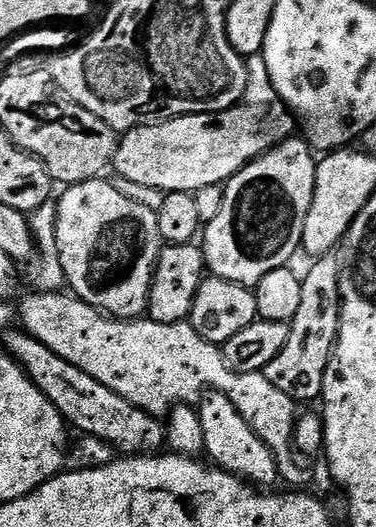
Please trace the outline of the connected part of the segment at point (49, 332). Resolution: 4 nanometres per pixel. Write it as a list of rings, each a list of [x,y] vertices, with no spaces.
[[[35,291],[30,294],[24,297],[23,304],[19,307],[19,315],[23,318],[22,330],[30,333],[49,349],[53,349],[57,357],[65,357],[69,365],[77,365],[77,369],[89,373],[93,381],[101,381],[101,385],[105,385],[105,389],[113,389],[117,397],[125,397],[125,401],[137,405],[137,409],[156,417],[166,417],[180,405],[198,404],[209,389],[225,393],[225,397],[229,397],[229,401],[237,405],[237,413],[245,417],[249,429],[253,429],[253,433],[257,433],[257,437],[261,437],[261,441],[265,441],[265,445],[275,455],[275,460],[279,462],[280,480],[284,484],[292,483],[295,486],[292,488],[295,489],[306,488],[303,486],[310,481],[311,471],[295,460],[295,455],[297,456],[295,424],[301,418],[300,404],[296,403],[293,397],[281,393],[281,389],[276,389],[262,371],[257,373],[234,371],[225,361],[220,344],[205,341],[205,337],[201,337],[201,333],[197,333],[197,329],[193,329],[189,321],[161,325],[146,317],[112,319],[110,315],[103,314],[96,307],[76,299],[71,293]]]

